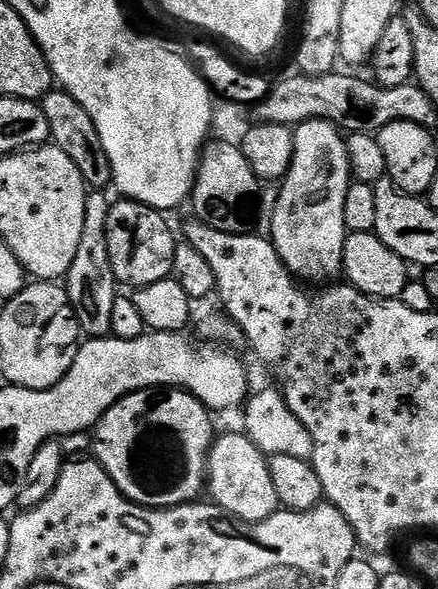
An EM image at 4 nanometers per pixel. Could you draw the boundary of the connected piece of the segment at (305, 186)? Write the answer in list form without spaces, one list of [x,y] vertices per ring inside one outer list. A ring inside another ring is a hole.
[[[324,119],[308,120],[294,127],[294,156],[289,173],[280,183],[282,192],[274,203],[274,216],[270,219],[268,235],[284,265],[295,279],[305,281],[307,284],[318,283],[310,285],[326,285],[337,280],[334,279],[337,275],[339,278],[343,274],[342,254],[348,234],[344,221],[344,197],[351,182],[346,139],[338,127]]]

